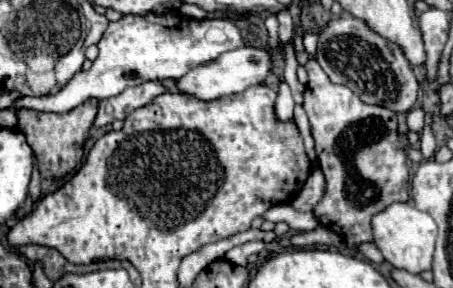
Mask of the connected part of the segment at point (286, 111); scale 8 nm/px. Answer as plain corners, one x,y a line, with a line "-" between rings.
280,81
280,91
278,91
276,105
274,105
276,117
278,117
280,121
292,121
292,109
294,109
294,101
292,101
290,87
288,87
284,81

